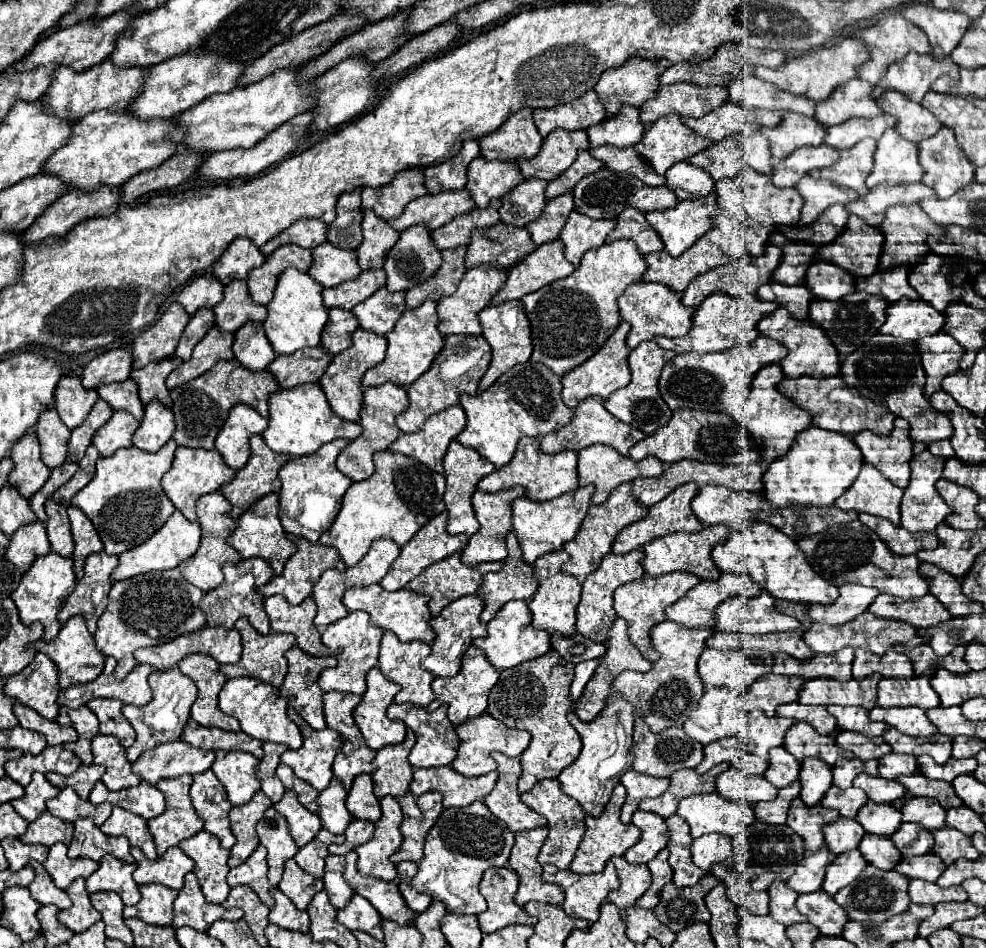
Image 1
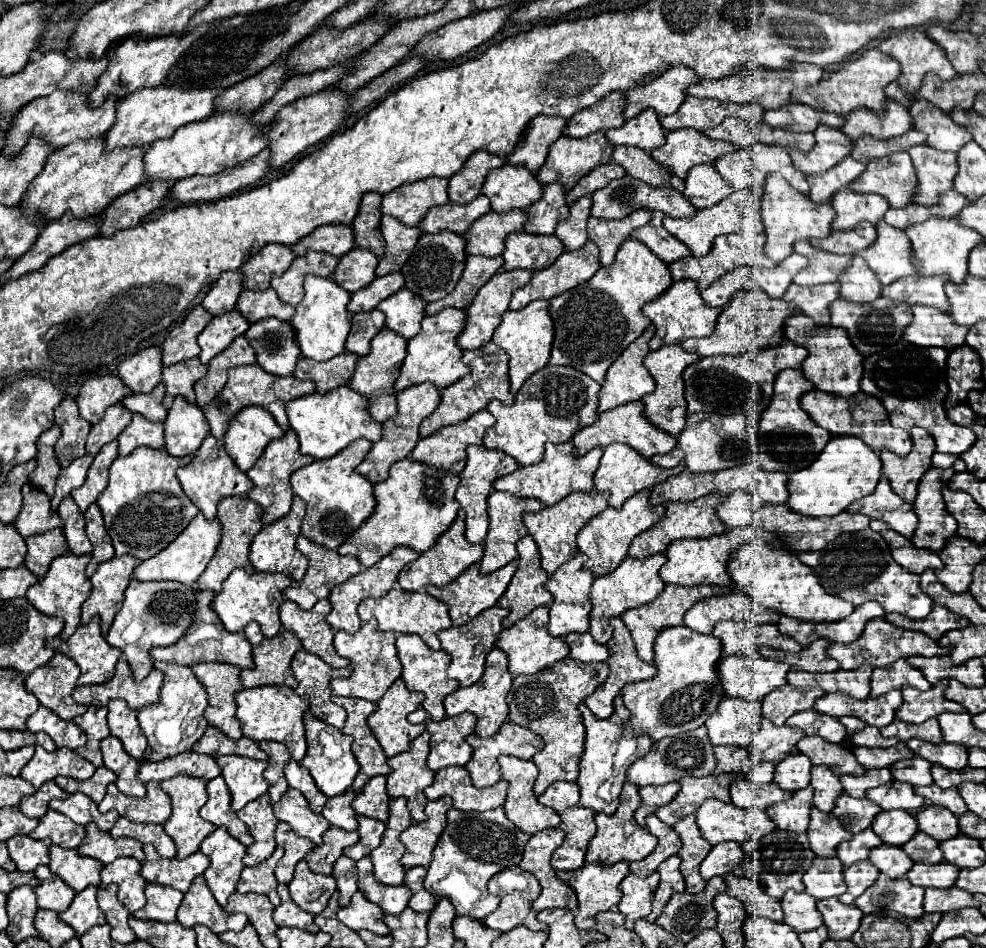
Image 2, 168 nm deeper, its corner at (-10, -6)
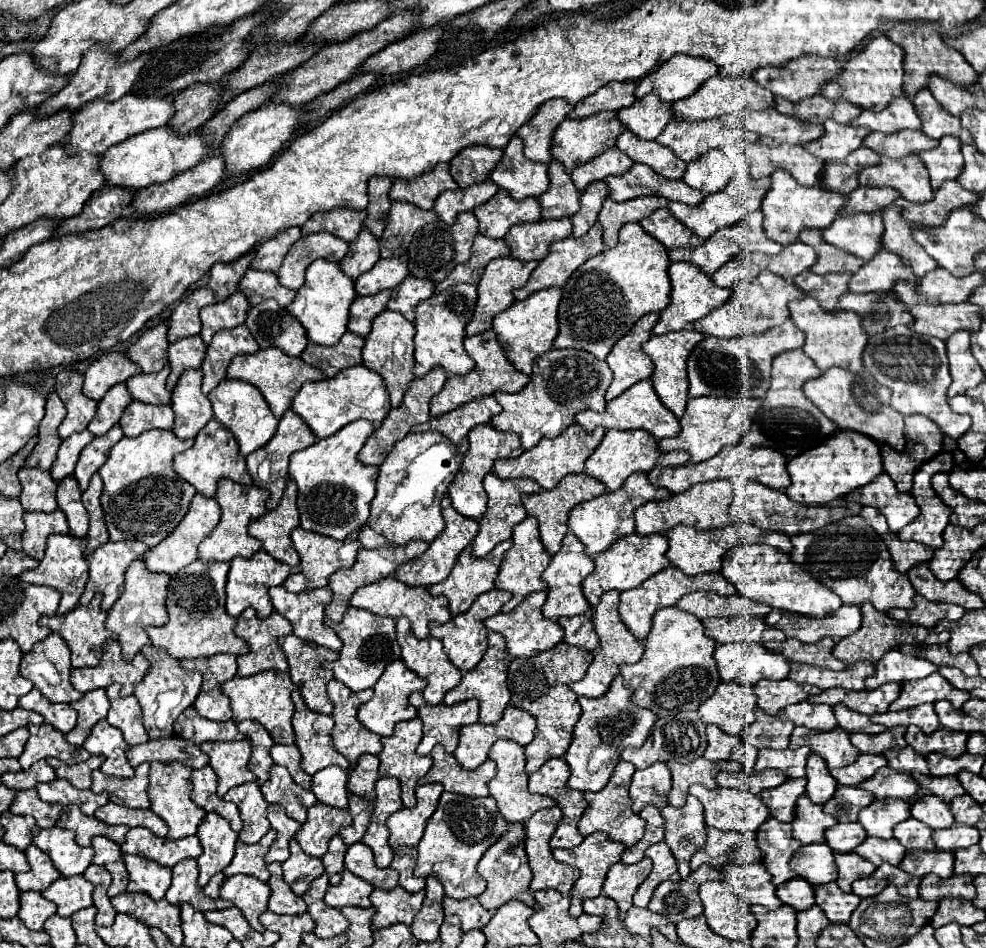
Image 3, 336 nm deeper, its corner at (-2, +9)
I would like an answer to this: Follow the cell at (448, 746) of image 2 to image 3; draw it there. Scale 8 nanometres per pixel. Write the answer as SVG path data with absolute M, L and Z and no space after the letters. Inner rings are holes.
M412 693L408 699L416 711L418 717L422 713L422 723L424 723L424 737L418 745L420 755L430 755L434 745L444 745L446 751L454 753L458 747L458 737L460 737L460 727L470 725L478 721L478 701L468 699L464 703L454 703L454 705L428 705L420 693Z

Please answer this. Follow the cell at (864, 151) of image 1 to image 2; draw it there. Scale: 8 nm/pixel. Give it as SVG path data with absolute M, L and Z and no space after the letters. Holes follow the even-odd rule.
M896 152L868 164L866 172L850 184L854 192L874 192L884 196L892 208L904 208L914 202L918 178L908 152Z

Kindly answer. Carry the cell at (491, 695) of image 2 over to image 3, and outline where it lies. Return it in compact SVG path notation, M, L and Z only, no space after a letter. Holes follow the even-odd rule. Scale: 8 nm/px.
M490 631L488 633L488 649L486 649L482 661L472 671L462 675L460 683L444 695L444 703L454 705L454 703L460 703L460 701L466 701L466 699L478 699L480 701L480 723L496 723L502 717L502 711L506 709L506 705L510 701L510 691L508 691L508 685L506 685L508 665L510 665L510 657L508 657L508 651L506 651L504 637Z

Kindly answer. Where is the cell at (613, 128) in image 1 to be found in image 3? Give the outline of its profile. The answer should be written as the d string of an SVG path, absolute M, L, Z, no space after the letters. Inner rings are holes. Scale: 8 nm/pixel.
M650 93L638 99L636 103L632 103L630 107L620 109L618 119L634 135L642 139L656 139L664 131L666 123L672 119L672 113L666 101Z

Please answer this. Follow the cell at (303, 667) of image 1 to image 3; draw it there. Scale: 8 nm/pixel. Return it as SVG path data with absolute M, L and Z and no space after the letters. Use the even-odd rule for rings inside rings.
M284 635L284 637L278 639L278 643L280 643L280 647L282 647L282 651L284 651L286 659L288 659L292 681L300 685L300 693L302 693L304 703L306 703L312 711L316 711L316 713L326 713L326 715L330 715L332 709L334 709L334 705L332 705L332 701L330 701L328 695L326 695L326 685L328 685L328 681L332 679L332 669L326 667L326 663L328 663L328 661L336 661L336 659L338 659L338 653L336 653L336 651L330 651L330 649L326 649L326 647L318 647L318 645L314 645L314 643L308 643L308 641L304 641L304 639L296 637L296 635Z

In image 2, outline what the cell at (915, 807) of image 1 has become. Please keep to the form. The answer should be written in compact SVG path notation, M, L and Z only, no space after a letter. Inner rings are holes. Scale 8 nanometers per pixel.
M930 804L930 806L922 808L916 818L918 818L920 830L926 832L928 836L936 838L938 842L946 840L946 838L954 838L954 836L960 834L958 818L950 810L942 808L942 806Z

